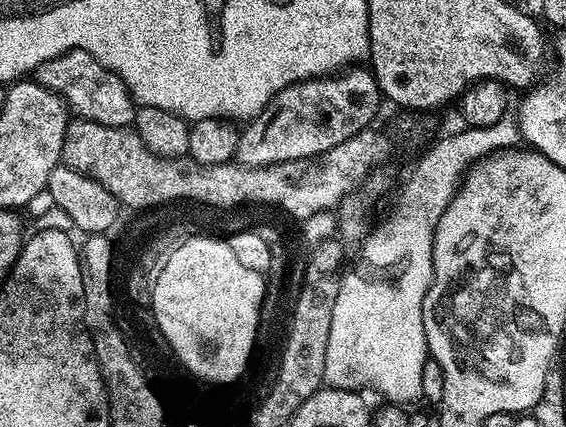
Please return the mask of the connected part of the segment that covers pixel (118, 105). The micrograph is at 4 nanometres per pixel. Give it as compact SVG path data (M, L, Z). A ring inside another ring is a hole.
M83 49L68 51L59 57L51 57L51 61L43 61L43 65L36 69L35 79L60 95L74 116L87 121L108 127L129 127L137 116L138 104L134 103L125 82Z

